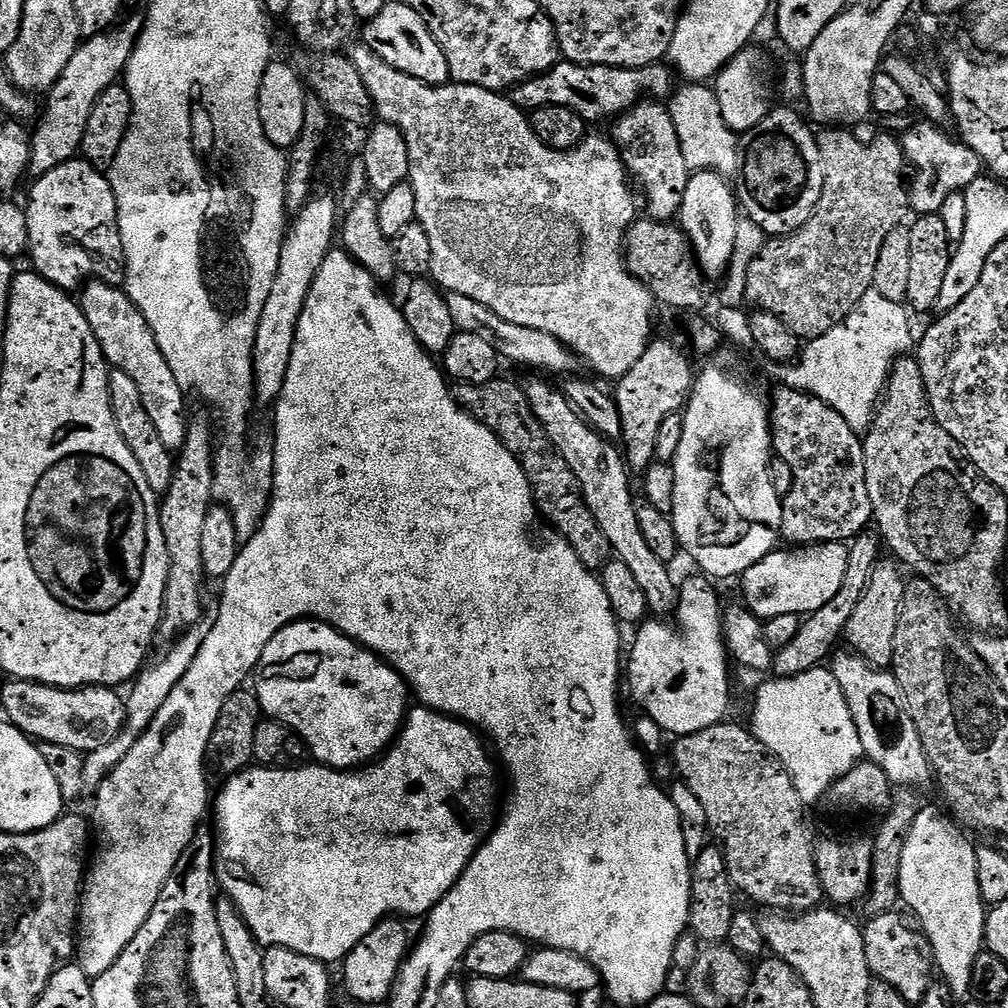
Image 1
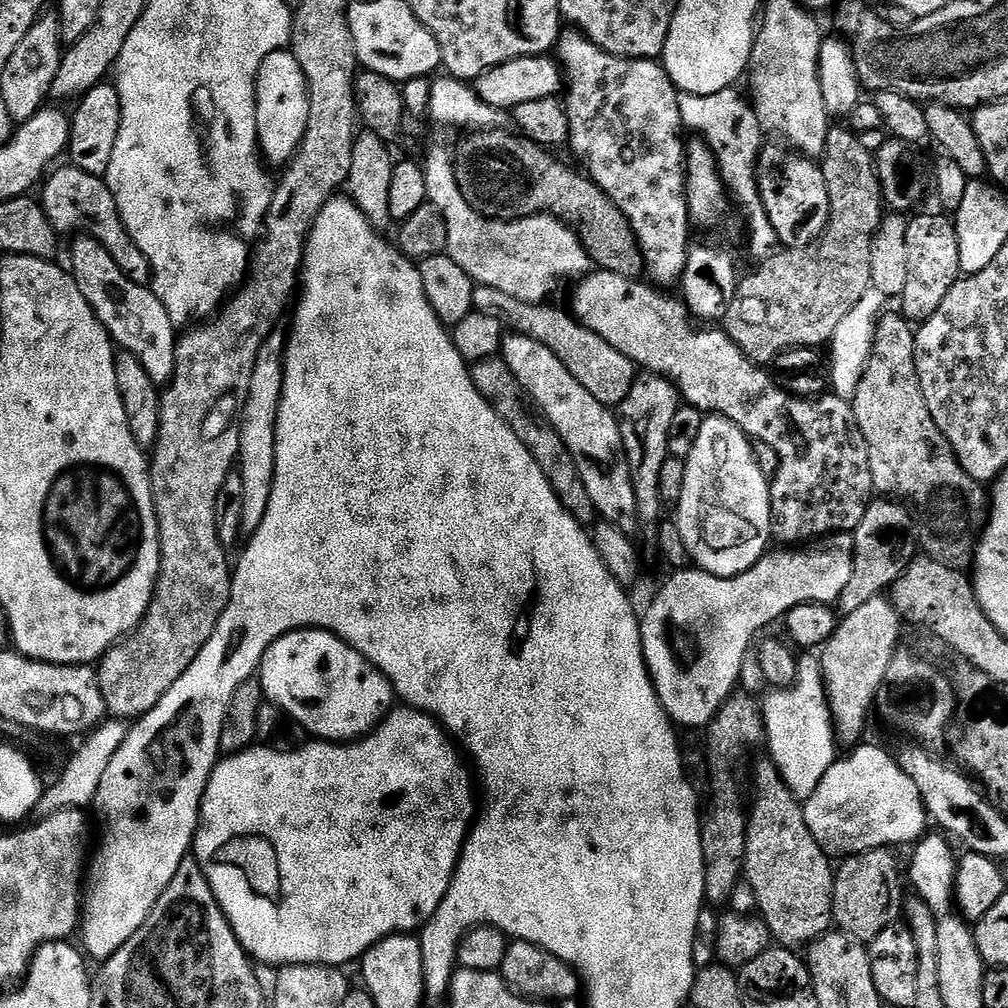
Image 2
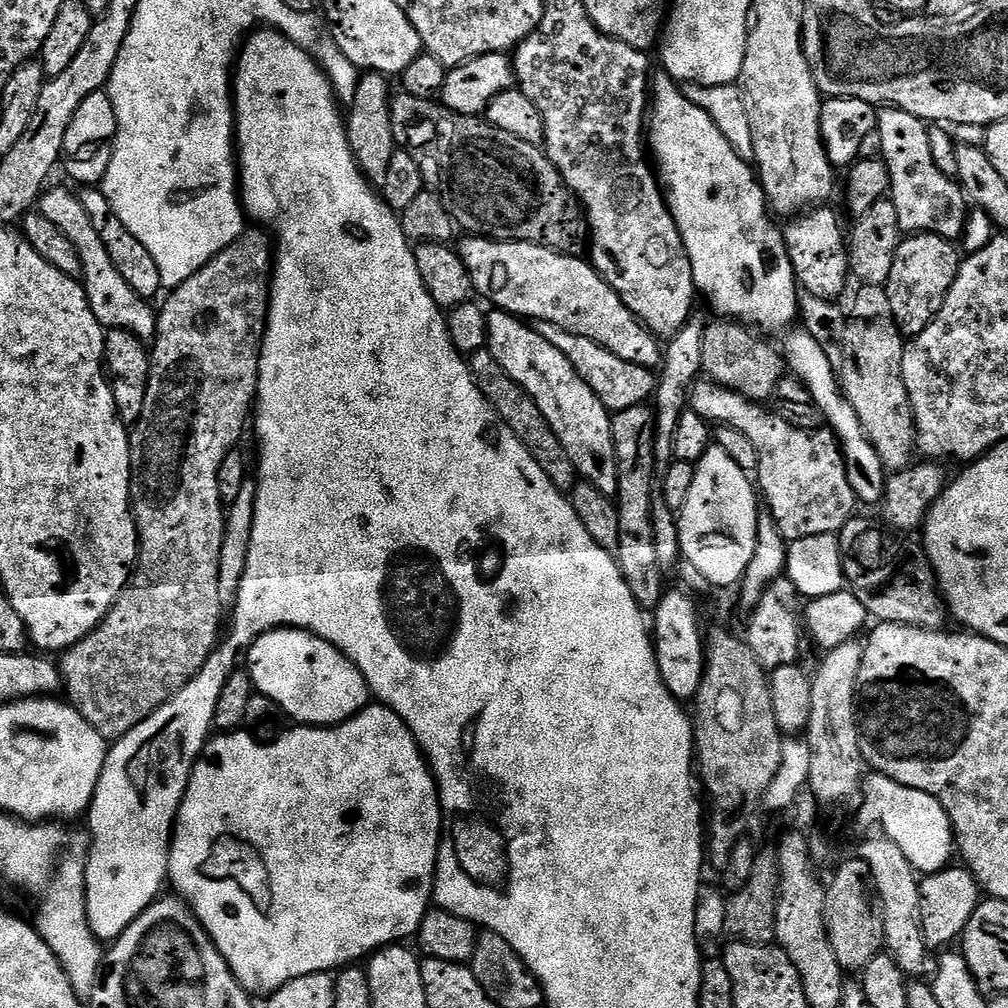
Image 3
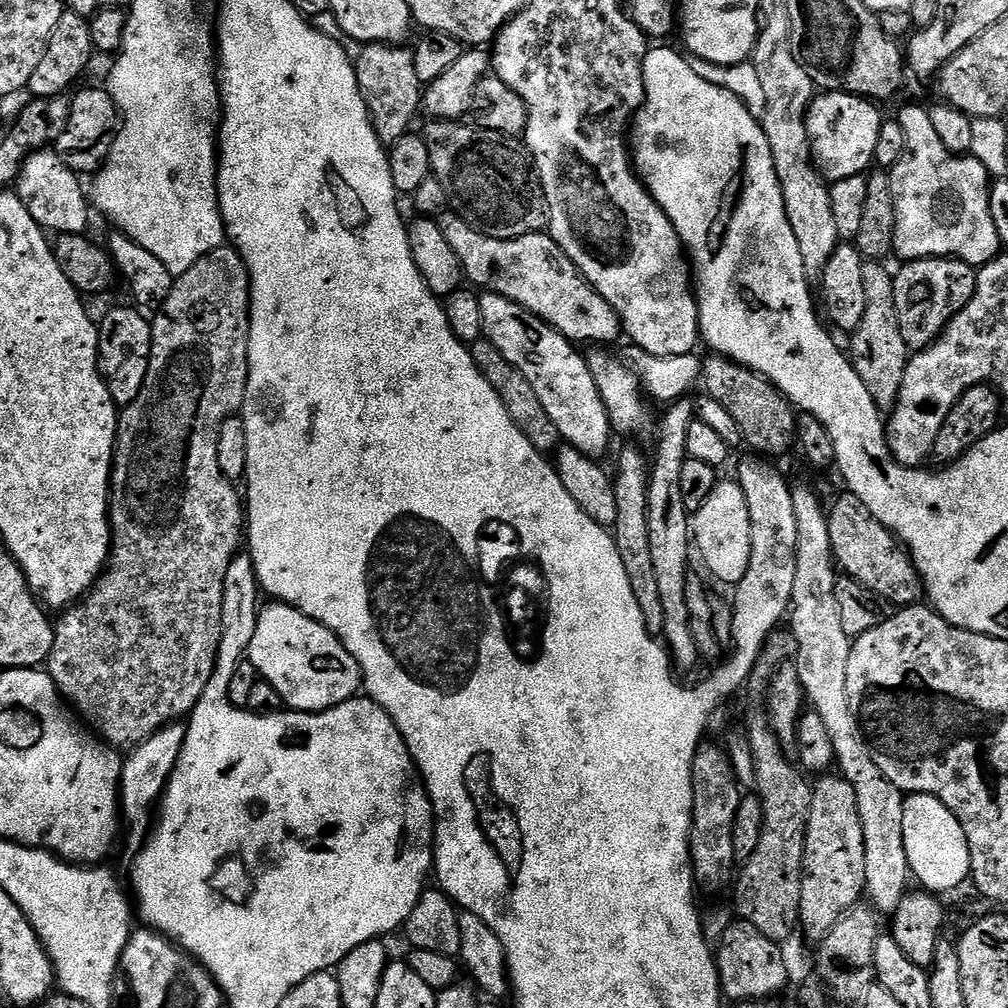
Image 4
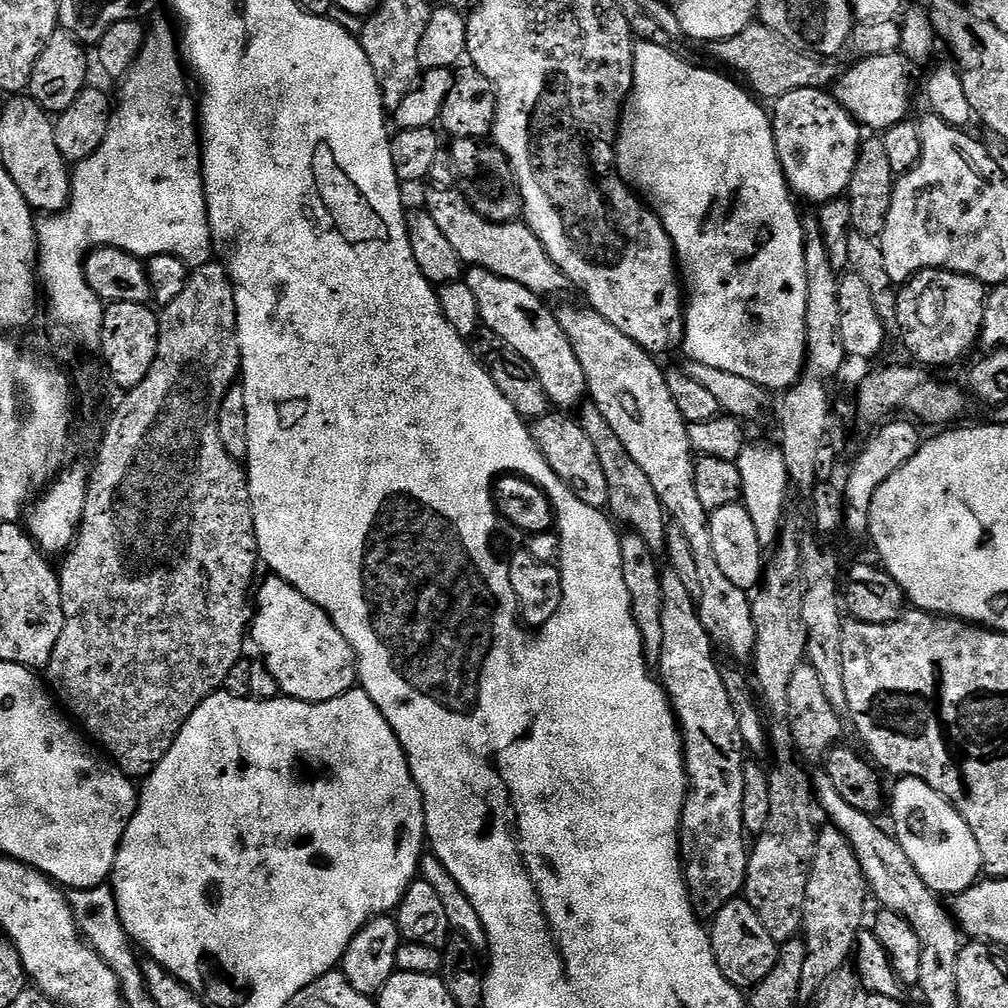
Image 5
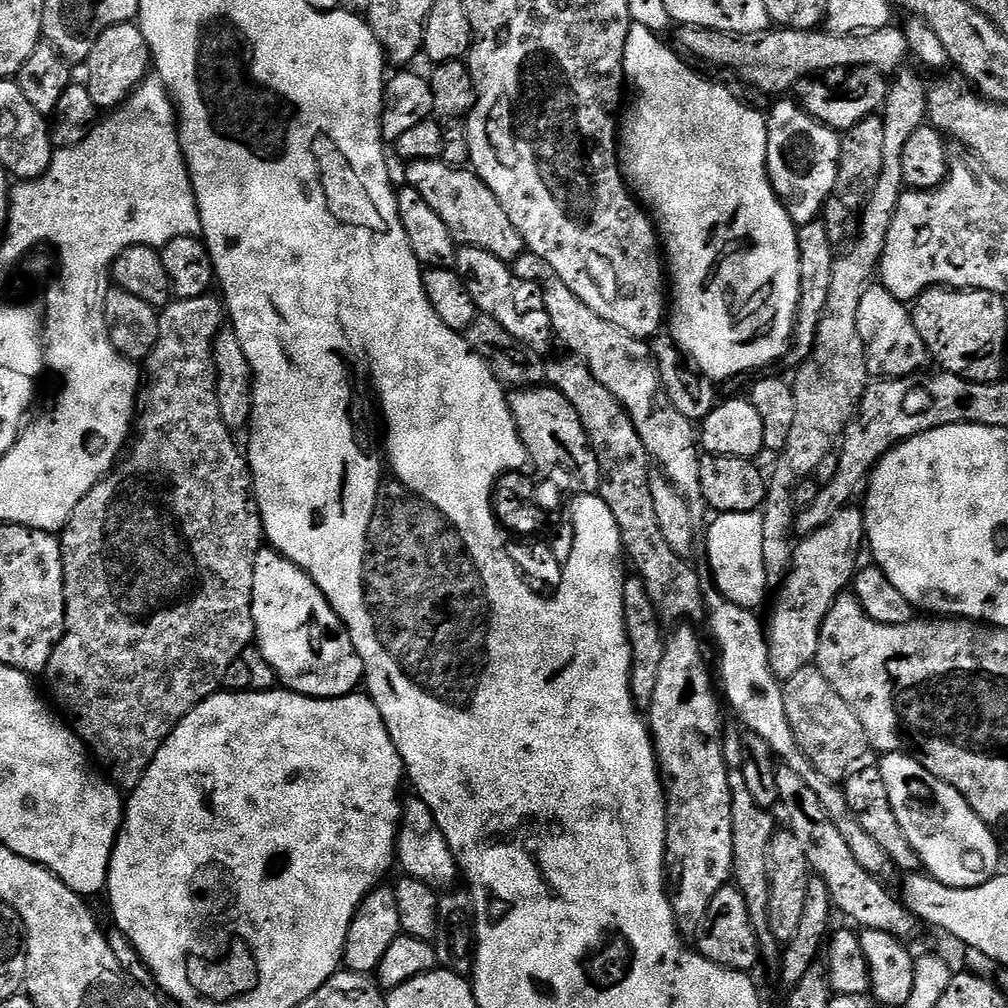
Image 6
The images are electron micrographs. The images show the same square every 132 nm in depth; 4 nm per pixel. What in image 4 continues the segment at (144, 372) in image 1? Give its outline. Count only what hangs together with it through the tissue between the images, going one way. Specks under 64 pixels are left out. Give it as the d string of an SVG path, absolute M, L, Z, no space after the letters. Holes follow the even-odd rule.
M41 150L26 158L14 191L41 228L52 234L79 236L89 231L88 208L90 212L90 200L80 180L81 177L72 172L66 162L62 162L55 150Z

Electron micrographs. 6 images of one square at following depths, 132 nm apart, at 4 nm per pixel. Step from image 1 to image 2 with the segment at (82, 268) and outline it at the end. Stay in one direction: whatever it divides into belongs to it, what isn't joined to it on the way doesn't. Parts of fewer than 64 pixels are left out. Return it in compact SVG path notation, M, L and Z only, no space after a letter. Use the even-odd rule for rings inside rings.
M75 166L67 167L57 167L42 184L44 213L56 227L57 233L87 233L112 255L114 262L118 262L122 274L126 274L126 278L130 278L130 282L145 286L151 285L152 267L150 262L146 258L146 254L142 254L142 250L138 250L138 246L132 241L132 235L128 233L128 228L118 214L114 194L110 194L107 183L94 174L86 174L86 170Z

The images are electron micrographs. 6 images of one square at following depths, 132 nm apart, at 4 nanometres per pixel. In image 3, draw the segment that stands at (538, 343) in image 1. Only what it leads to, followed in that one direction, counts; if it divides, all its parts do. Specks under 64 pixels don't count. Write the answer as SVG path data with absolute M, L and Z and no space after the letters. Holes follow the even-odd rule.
M540 324L538 331L542 338L546 338L546 342L558 346L558 350L566 354L574 370L578 370L578 374L587 382L590 390L598 394L598 398L607 406L609 413L615 414L622 410L630 410L639 404L647 405L653 399L658 380L651 369L626 362L618 358L618 354L598 346L598 342L590 338L575 336L553 324Z

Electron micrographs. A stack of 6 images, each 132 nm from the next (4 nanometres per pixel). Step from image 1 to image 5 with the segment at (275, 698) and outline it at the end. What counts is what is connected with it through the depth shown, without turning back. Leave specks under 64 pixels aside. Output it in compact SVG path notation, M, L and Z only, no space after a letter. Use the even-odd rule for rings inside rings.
M275 574L267 577L264 585L257 587L254 592L254 615L250 621L251 639L256 639L260 647L262 662L278 678L278 686L285 697L293 700L305 700L311 704L326 702L330 698L338 698L352 691L358 684L358 665L352 648L342 638L338 626L328 617L328 613L310 598L303 596L297 588L290 586L282 577Z

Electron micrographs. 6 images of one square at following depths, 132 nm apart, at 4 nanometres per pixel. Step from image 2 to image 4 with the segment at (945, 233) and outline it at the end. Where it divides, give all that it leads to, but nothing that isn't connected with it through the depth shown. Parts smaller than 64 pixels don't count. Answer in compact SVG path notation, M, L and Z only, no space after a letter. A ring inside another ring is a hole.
M951 258L910 260L899 266L901 268L895 269L892 281L894 282L894 306L898 310L898 326L902 330L902 338L909 349L927 348L943 334L945 326L964 309L966 302L970 302L976 289L977 269L966 262Z

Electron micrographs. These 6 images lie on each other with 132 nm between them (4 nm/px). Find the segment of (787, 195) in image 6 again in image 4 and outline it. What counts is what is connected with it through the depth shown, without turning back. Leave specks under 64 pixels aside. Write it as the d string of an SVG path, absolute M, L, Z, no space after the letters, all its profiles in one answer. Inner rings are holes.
M821 91L808 106L808 115L804 117L808 141L812 144L812 162L825 181L841 181L842 178L859 176L865 173L874 162L875 143L884 121L879 108L867 97L850 95L848 92Z

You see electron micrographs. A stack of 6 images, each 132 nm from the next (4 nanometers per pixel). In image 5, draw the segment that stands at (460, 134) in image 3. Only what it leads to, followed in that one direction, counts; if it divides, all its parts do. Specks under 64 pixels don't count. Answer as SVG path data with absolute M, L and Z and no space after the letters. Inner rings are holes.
M452 140L450 151L459 191L474 211L491 224L510 224L521 219L524 204L520 201L520 188L502 150L484 140Z

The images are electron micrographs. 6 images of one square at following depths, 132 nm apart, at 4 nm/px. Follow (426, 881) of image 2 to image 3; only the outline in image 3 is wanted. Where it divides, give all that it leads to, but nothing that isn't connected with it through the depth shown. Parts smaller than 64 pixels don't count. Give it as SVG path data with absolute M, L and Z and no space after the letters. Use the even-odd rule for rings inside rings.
M379 702L369 703L367 708L362 709L356 716L351 716L346 722L334 724L331 726L292 726L285 736L277 738L273 744L259 744L252 736L247 736L244 730L235 732L221 732L213 735L208 743L204 746L204 754L196 761L194 770L190 774L188 789L184 795L184 801L180 807L179 814L176 815L176 827L172 833L172 848L168 852L168 880L173 884L175 895L179 896L192 912L200 920L200 925L208 932L208 937L214 942L214 946L222 954L222 958L230 966L230 970L235 974L237 982L248 991L249 994L258 995L261 998L267 998L276 992L286 982L294 978L302 978L306 974L318 974L319 972L331 973L332 968L335 970L343 969L353 962L363 961L371 957L372 953L385 947L395 945L397 942L404 942L407 936L415 937L420 931L422 918L428 913L428 909L434 900L434 885L436 882L436 859L440 853L440 838L444 826L444 814L440 811L440 792L436 789L436 780L432 777L432 770L428 767L428 762L424 758L423 752L420 751L418 742L414 734L390 710L385 704Z

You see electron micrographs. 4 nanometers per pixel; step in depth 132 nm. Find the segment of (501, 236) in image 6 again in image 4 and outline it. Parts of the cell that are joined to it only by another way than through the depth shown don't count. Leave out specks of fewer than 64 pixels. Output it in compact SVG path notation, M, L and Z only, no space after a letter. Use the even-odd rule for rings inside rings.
M451 210L441 212L438 219L446 243L453 248L454 254L458 254L458 262L462 262L462 270L469 285L485 292L493 292L502 298L510 298L510 302L518 302L518 306L530 310L530 314L542 318L551 328L577 345L608 346L611 340L621 339L620 315L612 309L610 302L606 302L606 298L602 298L602 294L592 289L592 285L576 269L574 262L570 262L568 255L552 241L551 235L535 232L522 238L503 240L482 234Z

